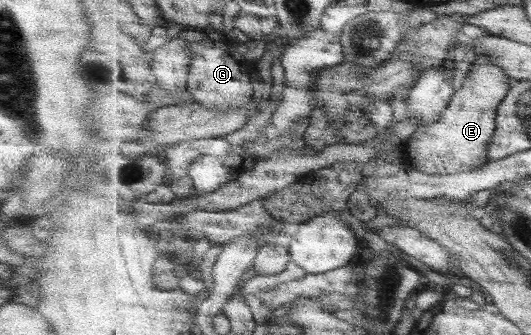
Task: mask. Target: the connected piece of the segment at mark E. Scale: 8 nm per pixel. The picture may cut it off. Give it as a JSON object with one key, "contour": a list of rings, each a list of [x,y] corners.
{"contour":[[[480,55],[472,64],[462,88],[459,88],[451,97],[449,107],[443,111],[438,120],[430,124],[423,124],[407,142],[406,160],[409,167],[433,175],[453,175],[469,173],[491,162],[489,150],[497,129],[498,113],[500,106],[504,104],[512,89],[513,81],[512,77],[500,65],[492,62],[491,57]]]}

